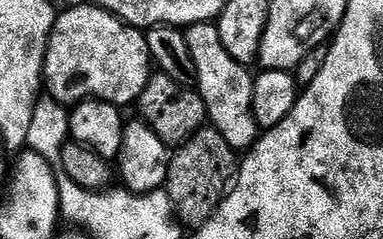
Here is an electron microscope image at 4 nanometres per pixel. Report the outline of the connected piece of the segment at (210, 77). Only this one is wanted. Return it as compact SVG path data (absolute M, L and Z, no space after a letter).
M205 21L190 24L184 33L187 46L190 47L191 56L195 61L197 72L195 84L204 100L206 117L210 125L219 129L234 151L248 151L261 133L257 120L253 116L253 81L255 78L252 71L227 52L214 23Z

